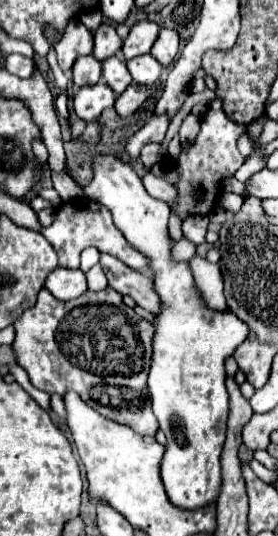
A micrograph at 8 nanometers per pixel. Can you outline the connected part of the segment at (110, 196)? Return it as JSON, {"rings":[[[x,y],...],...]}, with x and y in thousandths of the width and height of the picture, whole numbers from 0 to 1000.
{"rings":[[[353,289],[331,297],[338,334],[317,349],[302,349],[302,364],[331,375],[367,379],[410,405],[410,420],[439,431],[453,450],[525,476],[540,498],[532,509],[547,517],[561,550],[576,554],[576,580],[554,584],[554,629],[547,629],[547,685],[532,696],[532,729],[547,744],[554,774],[590,804],[604,826],[583,856],[576,886],[604,920],[604,931],[655,950],[705,950],[784,931],[791,912],[791,845],[813,819],[813,782],[827,774],[827,748],[813,729],[813,688],[806,677],[842,662],[856,644],[892,629],[892,610],[863,599],[835,580],[755,580],[741,565],[727,565],[727,550],[698,535],[698,513],[683,506],[676,487],[633,487],[619,479],[619,446],[604,435],[612,386],[583,371],[532,364],[504,330],[468,312],[468,304],[432,300],[410,289]]]}

